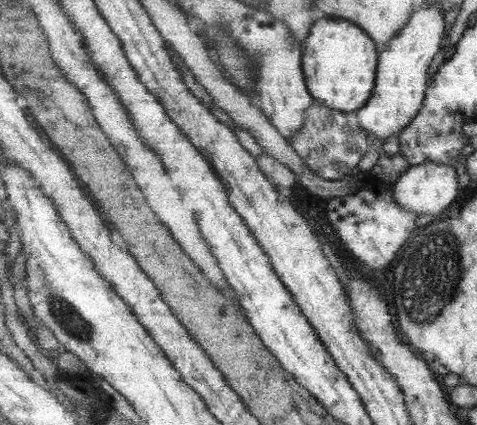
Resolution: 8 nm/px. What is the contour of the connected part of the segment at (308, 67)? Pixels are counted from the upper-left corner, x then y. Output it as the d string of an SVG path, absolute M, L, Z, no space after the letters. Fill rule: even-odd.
M319 14L304 44L304 75L316 103L351 116L372 98L376 87L379 45L353 21Z

